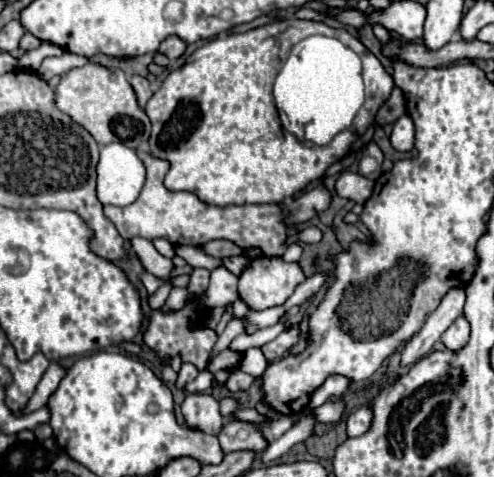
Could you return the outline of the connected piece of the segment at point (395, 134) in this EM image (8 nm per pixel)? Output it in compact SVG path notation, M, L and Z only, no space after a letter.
M404 114L404 116L394 124L390 142L392 142L394 150L398 150L398 152L408 152L408 150L414 148L414 124L412 124L412 118L410 118L410 116Z

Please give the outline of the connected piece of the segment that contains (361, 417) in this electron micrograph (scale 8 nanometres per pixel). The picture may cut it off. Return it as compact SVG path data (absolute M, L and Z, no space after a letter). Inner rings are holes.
M358 408L346 420L346 432L348 432L348 436L362 436L370 428L370 422L372 422L370 408Z

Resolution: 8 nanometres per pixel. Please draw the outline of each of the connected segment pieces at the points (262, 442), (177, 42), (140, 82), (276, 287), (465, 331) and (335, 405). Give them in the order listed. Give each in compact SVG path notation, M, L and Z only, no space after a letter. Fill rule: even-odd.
M266 418L264 422L226 422L218 434L218 442L224 454L248 450L248 452L266 452L268 440L260 430L260 424L270 424L272 420Z
M170 36L160 44L160 52L164 56L168 56L170 60L180 58L184 54L184 50L186 50L186 42L182 42L178 36Z
M132 76L132 78L130 78L130 84L132 84L132 88L134 88L136 96L138 96L138 104L144 108L146 102L150 100L150 96L152 96L150 82L148 82L144 76Z
M262 256L252 260L250 266L240 274L238 294L250 310L268 310L282 306L290 294L294 294L296 286L304 282L304 278L278 278L278 274L286 274L286 266L300 270L296 262L288 264L280 258Z
M464 316L456 318L454 324L442 334L442 342L446 344L446 348L450 350L460 350L466 342L468 342L468 336L470 336L470 324Z
M330 400L330 402L326 402L324 406L320 406L320 408L314 410L316 420L318 420L318 422L326 422L326 424L338 422L340 416L342 416L342 412L344 412L344 406L342 406L340 400L334 400L334 402Z

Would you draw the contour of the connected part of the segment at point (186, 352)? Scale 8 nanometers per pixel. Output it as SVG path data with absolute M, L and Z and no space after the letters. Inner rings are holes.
M194 268L194 272L190 274L190 282L186 286L188 290L188 300L182 308L178 310L170 310L170 312L164 312L164 310L154 310L148 318L146 318L146 324L142 328L142 342L144 346L148 346L150 350L154 350L158 354L158 358L162 362L174 358L174 356L180 356L182 362L190 362L194 364L198 370L208 370L208 372L218 372L218 370L236 370L240 366L240 360L242 360L242 352L236 352L236 350L222 350L220 354L212 356L212 348L218 340L218 334L214 328L210 328L206 324L206 312L204 308L200 306L202 302L202 296L206 294L208 290L208 280L210 280L210 272L206 268Z

